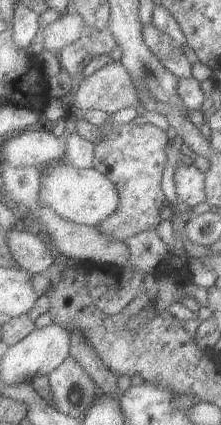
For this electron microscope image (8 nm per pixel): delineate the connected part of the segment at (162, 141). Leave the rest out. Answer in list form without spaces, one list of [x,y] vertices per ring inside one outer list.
[[[153,123],[127,125],[103,125],[105,139],[97,144],[95,168],[107,174],[117,185],[121,195],[121,207],[99,227],[111,239],[127,241],[146,231],[153,231],[161,223],[163,207],[169,204],[167,192],[163,191],[163,177],[169,165],[169,145],[172,139],[165,129]]]

